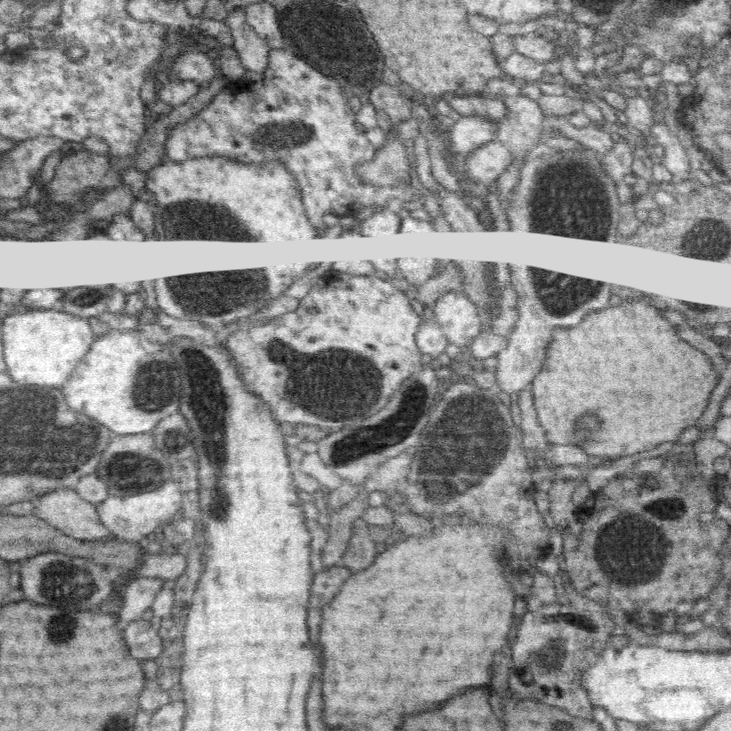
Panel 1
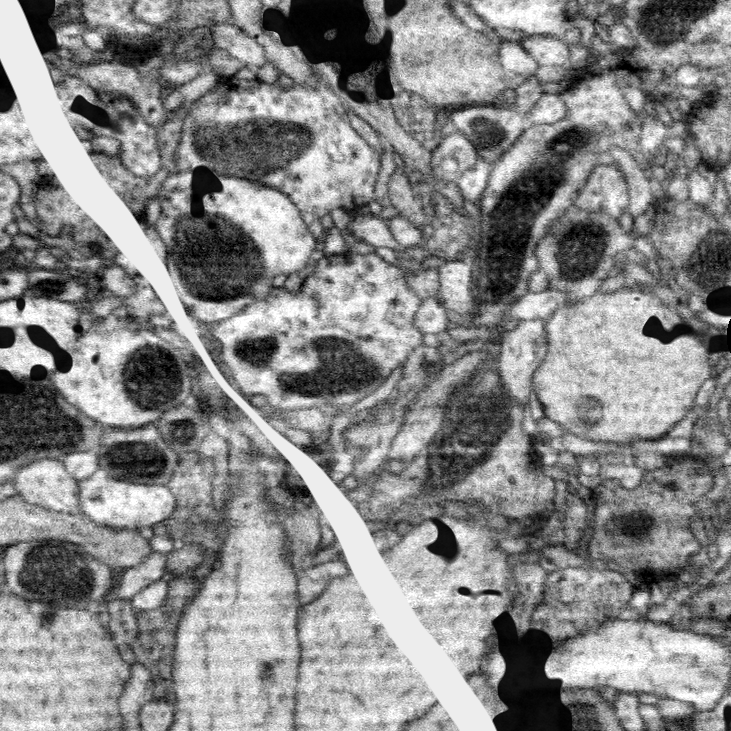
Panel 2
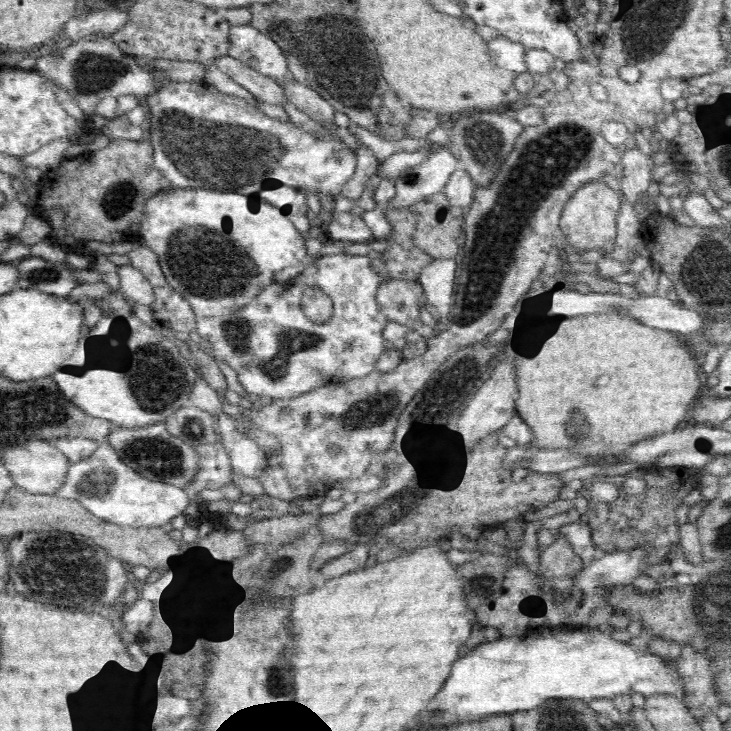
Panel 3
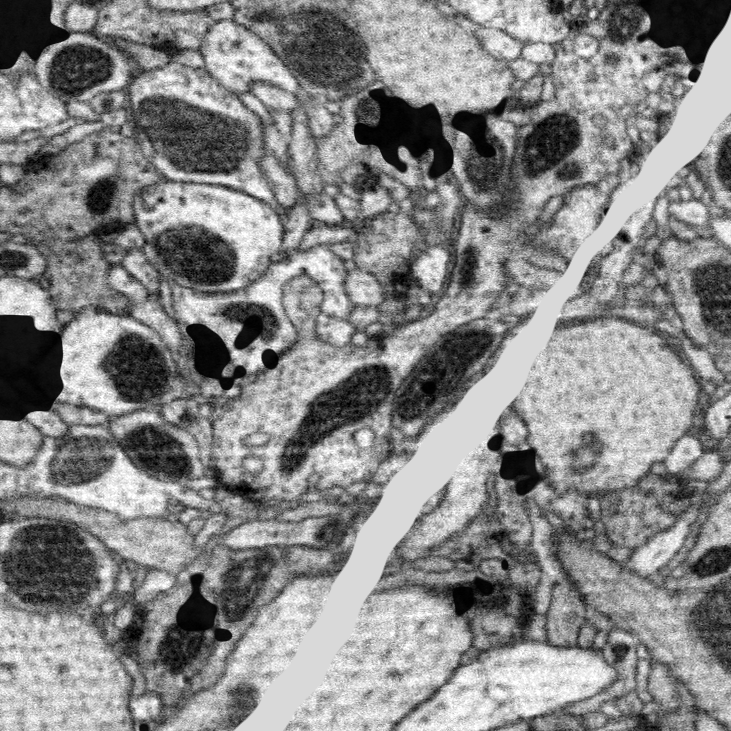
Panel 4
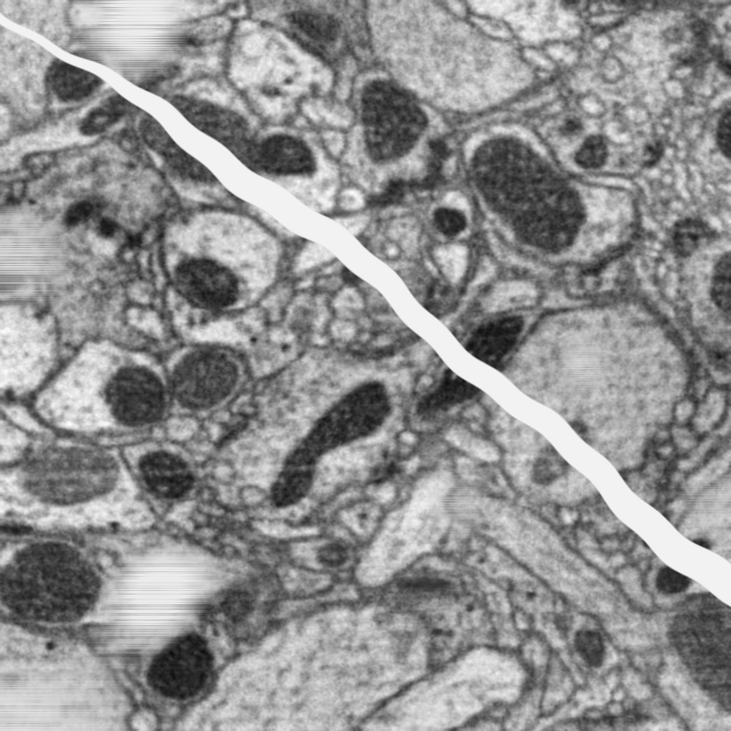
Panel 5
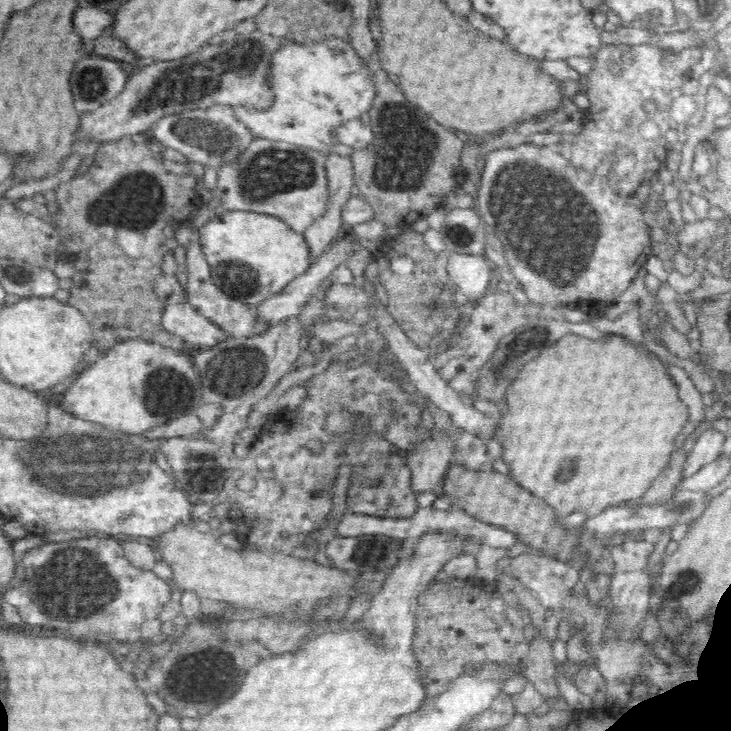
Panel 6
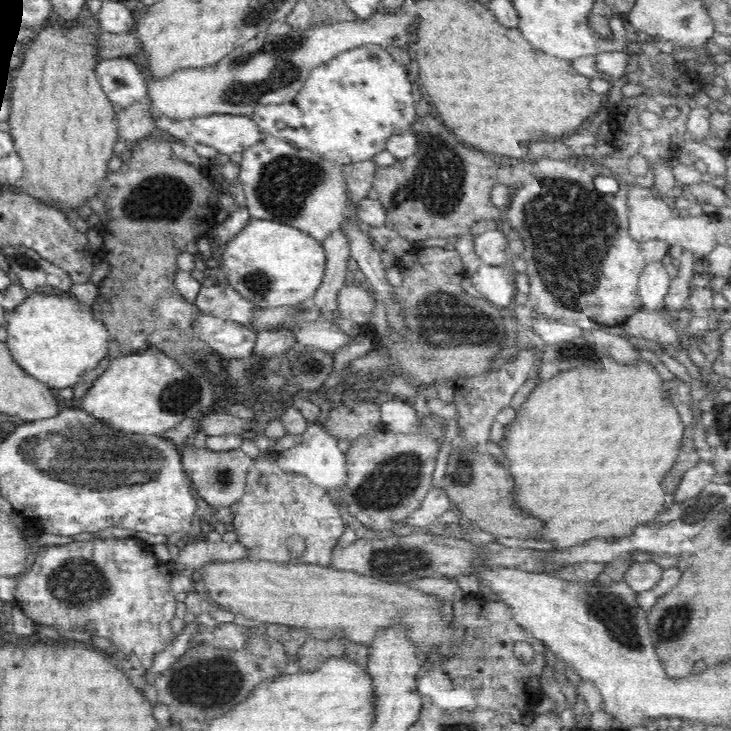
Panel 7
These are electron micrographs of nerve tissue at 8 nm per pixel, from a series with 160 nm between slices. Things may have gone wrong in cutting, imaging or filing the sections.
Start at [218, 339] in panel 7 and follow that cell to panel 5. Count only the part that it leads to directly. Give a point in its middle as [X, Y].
[144, 320]

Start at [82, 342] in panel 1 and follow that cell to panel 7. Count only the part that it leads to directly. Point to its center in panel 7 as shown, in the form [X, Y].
[54, 337]

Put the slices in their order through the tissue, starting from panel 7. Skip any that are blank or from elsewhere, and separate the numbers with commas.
7, 6, 5, 4, 3, 2, 1

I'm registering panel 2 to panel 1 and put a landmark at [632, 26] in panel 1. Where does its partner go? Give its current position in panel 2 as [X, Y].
[647, 26]

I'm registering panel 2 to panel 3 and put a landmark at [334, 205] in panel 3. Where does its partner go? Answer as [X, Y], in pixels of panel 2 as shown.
[341, 201]

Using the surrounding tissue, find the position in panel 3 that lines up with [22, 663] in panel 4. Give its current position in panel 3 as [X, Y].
[31, 669]

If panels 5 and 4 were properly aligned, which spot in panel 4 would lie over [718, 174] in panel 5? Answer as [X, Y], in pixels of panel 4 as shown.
[716, 196]

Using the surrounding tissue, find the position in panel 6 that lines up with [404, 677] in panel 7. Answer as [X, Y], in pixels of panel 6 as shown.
[395, 664]

